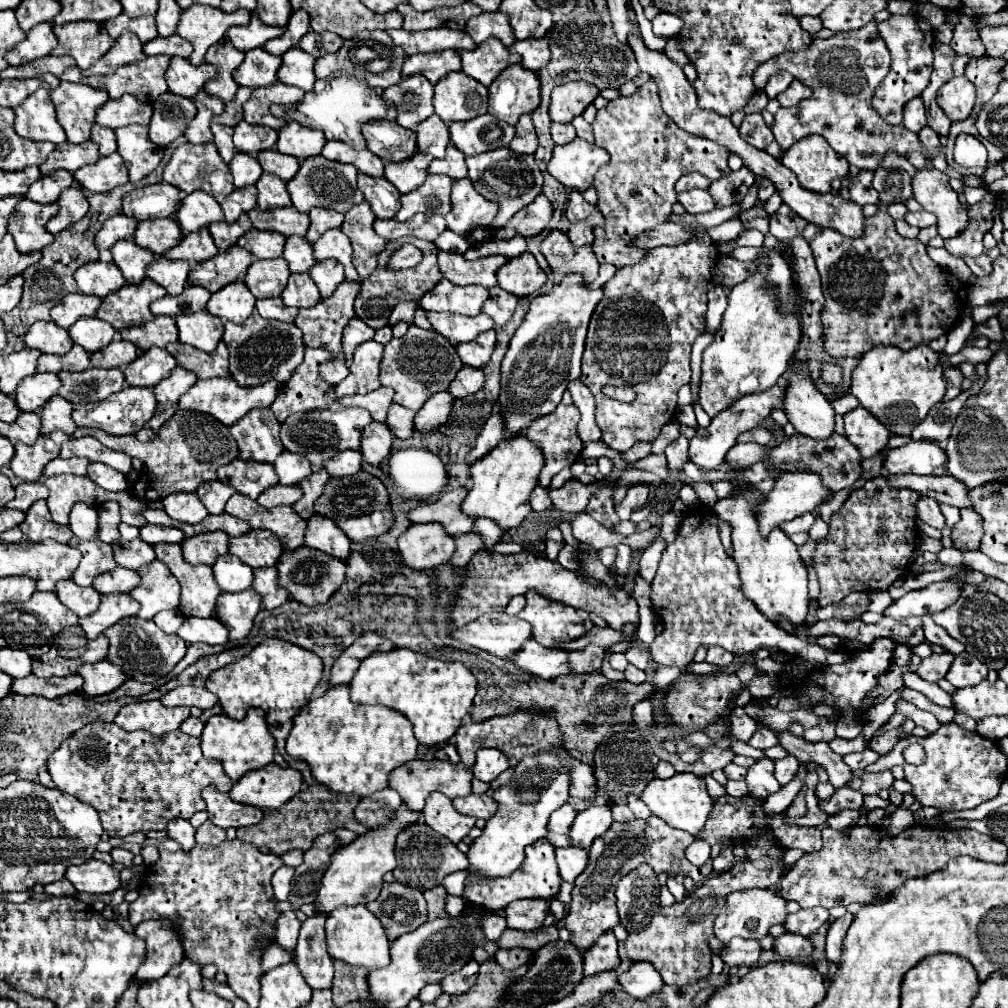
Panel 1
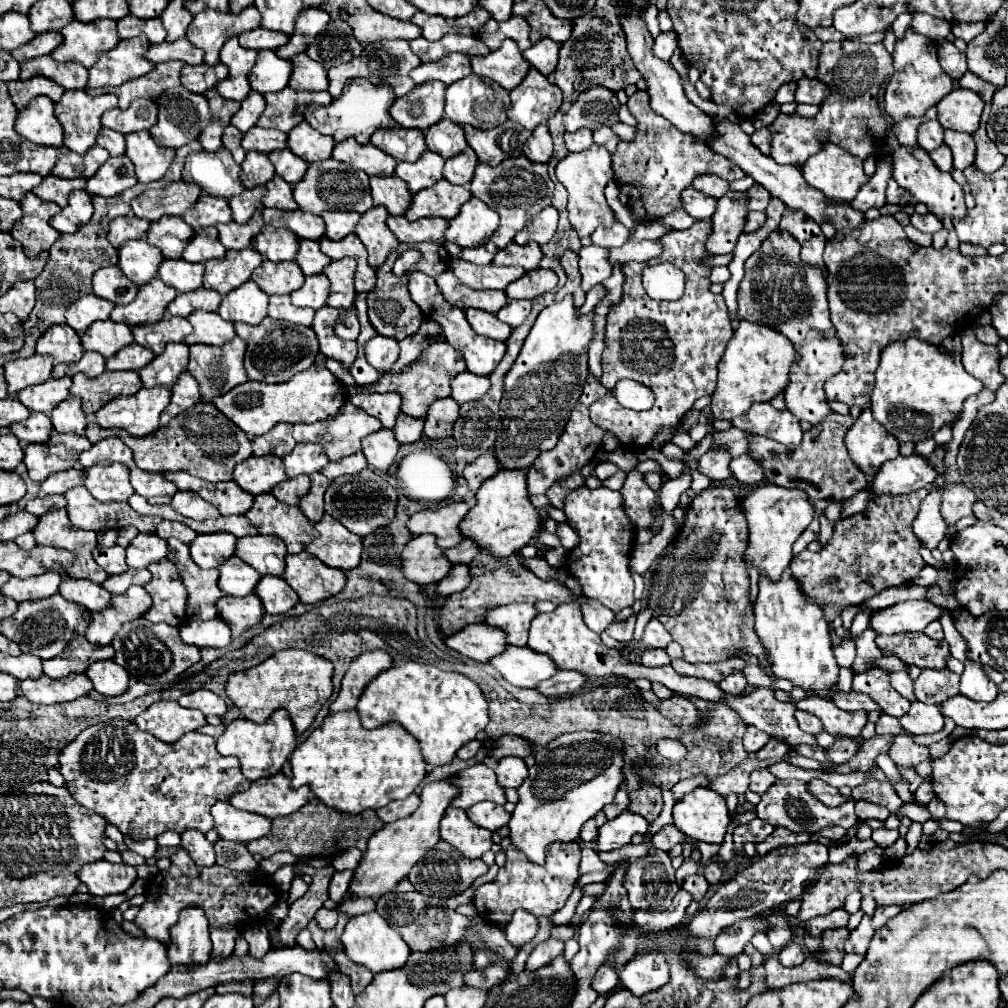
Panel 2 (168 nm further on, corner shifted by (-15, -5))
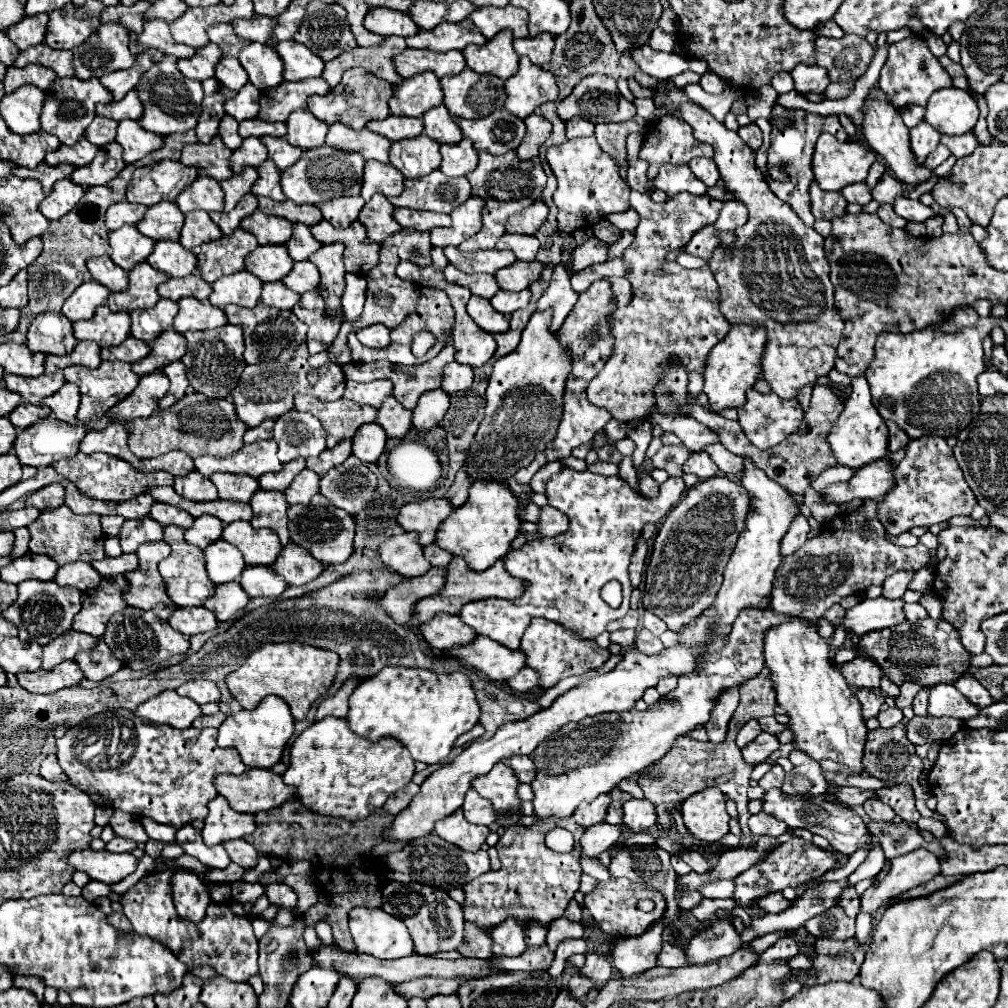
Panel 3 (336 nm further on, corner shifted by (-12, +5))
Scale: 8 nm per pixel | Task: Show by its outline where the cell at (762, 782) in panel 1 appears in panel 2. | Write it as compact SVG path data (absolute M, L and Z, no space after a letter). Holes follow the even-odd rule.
M779 781L777 785L773 785L763 797L761 803L757 805L757 817L771 823L773 827L785 827L793 833L819 833L825 827L833 827L839 825L845 831L849 831L851 827L859 825L859 817L855 815L855 803L847 801L843 807L825 807L823 803L819 803L819 799L815 799L809 791L807 791L807 783L803 781Z

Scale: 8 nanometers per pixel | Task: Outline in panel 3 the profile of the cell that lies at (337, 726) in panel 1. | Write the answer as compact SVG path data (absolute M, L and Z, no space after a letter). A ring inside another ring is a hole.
M328 715L296 737L290 747L290 765L282 779L296 787L298 799L312 811L358 821L380 809L392 793L410 783L414 771L414 759L398 739L366 741L350 729L344 717Z

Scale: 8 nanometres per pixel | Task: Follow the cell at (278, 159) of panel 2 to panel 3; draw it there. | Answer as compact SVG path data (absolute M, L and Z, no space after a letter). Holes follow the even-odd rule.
M264 137L262 143L268 149L268 157L276 163L276 167L280 171L294 165L302 155L302 149L288 145L288 141L284 141L284 137Z

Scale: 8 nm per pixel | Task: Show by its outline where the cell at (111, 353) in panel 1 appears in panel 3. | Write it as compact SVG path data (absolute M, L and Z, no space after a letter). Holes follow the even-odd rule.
M128 337L124 343L116 345L116 347L104 347L102 349L102 359L108 361L126 361L126 363L136 363L140 359L144 359L150 351L150 345L136 339L136 337Z

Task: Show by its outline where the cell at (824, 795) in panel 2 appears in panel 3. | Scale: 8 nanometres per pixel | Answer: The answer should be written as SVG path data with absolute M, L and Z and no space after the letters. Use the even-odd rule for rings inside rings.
M832 787L832 793L838 801L850 805L850 807L856 807L856 805L862 805L866 799L874 797L872 791L862 791L862 789L856 789L856 787Z

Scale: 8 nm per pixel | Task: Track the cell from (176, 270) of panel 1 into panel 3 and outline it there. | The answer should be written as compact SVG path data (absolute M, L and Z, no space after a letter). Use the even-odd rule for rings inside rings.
M158 241L152 257L148 257L148 263L168 277L186 277L198 269L196 253L184 249L176 241Z

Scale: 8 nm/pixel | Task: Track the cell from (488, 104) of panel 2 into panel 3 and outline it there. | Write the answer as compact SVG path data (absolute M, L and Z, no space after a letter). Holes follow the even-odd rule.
M468 67L458 75L442 77L442 89L446 109L452 115L464 119L488 117L506 103L502 79L480 75Z

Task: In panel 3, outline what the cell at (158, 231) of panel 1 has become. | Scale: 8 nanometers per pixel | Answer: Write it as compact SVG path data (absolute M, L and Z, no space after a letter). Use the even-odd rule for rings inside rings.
M162 201L160 205L148 207L144 219L136 227L142 235L144 233L170 233L170 237L168 235L146 235L146 237L152 237L154 241L160 241L160 239L178 241L182 223L184 223L184 213L178 209L178 205L170 201Z

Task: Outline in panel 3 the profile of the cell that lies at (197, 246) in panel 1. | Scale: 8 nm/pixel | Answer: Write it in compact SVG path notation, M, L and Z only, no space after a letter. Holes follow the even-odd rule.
M192 211L186 213L186 221L180 235L180 245L190 251L198 251L200 245L218 241L222 237L220 227L210 219L206 211Z

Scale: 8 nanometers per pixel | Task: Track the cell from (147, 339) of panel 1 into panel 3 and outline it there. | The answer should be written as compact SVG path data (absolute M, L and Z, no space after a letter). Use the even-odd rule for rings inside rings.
M160 299L150 309L134 309L130 311L132 317L132 335L150 343L166 329L172 329L172 321L178 313L178 305L168 299Z

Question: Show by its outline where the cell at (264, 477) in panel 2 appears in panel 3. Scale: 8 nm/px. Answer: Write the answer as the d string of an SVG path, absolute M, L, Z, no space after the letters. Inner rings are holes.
M272 439L268 441L256 441L252 445L244 445L238 449L232 457L226 459L214 459L214 457L198 457L196 469L210 477L216 471L228 471L236 475L250 475L254 479L262 477L268 471L280 471L282 463L276 457L276 443Z

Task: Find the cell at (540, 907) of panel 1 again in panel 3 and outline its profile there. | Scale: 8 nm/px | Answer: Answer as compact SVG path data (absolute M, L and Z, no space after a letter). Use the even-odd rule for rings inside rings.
M508 917L504 923L492 929L494 955L520 955L526 951L526 927L516 919Z

